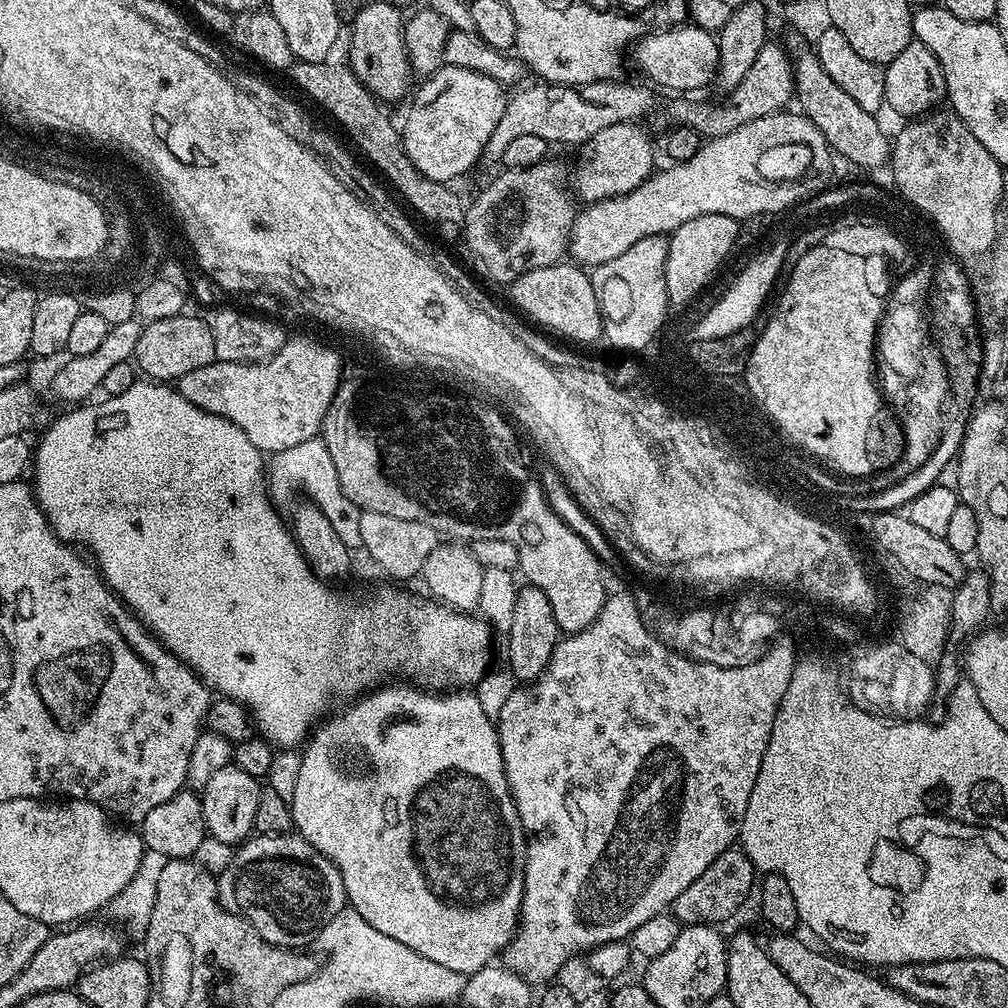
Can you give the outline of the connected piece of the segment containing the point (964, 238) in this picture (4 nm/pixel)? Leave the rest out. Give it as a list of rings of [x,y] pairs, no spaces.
[[[951,110],[913,119],[891,141],[890,169],[896,188],[917,213],[930,218],[953,257],[987,257],[998,243],[1005,169]]]

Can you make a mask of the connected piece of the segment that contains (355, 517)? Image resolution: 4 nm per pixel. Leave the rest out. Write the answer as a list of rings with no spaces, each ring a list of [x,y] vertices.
[[[317,438],[298,442],[298,446],[290,446],[290,450],[275,453],[270,464],[270,476],[280,484],[289,484],[290,487],[300,487],[303,495],[320,508],[322,514],[330,520],[330,526],[334,526],[334,534],[342,538],[342,542],[350,550],[360,548],[362,542],[362,530],[358,530],[360,521],[360,509],[357,504],[346,494],[342,494],[342,486],[338,486],[338,470],[334,470],[334,458],[330,458],[330,450],[326,450],[323,439]]]

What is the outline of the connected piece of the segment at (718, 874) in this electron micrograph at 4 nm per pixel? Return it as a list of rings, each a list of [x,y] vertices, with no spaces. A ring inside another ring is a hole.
[[[739,846],[727,848],[725,852],[718,854],[718,858],[714,858],[714,862],[710,862],[710,866],[706,866],[706,870],[702,870],[702,874],[698,874],[698,878],[694,878],[694,882],[690,882],[690,886],[686,886],[686,890],[682,890],[682,894],[678,894],[678,898],[674,898],[670,915],[681,926],[689,924],[720,926],[723,920],[730,919],[743,906],[752,884],[754,888],[757,876],[756,867],[750,862],[743,848]]]

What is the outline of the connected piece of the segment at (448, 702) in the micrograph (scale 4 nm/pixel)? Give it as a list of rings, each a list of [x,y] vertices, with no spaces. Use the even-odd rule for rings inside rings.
[[[392,682],[353,699],[345,707],[349,707],[345,712],[338,713],[333,720],[325,719],[313,727],[302,748],[298,782],[295,783],[291,802],[295,831],[306,842],[310,842],[310,846],[326,854],[330,862],[334,862],[338,874],[342,874],[347,903],[354,911],[362,914],[362,918],[366,918],[366,922],[370,922],[374,930],[387,934],[389,938],[395,938],[397,942],[402,942],[402,946],[410,946],[410,950],[418,950],[422,958],[430,958],[430,962],[439,962],[449,970],[458,970],[465,974],[491,965],[512,941],[520,919],[526,851],[524,828],[520,824],[516,803],[506,782],[500,739],[497,738],[493,717],[488,717],[483,702],[472,692],[475,691],[448,690],[444,692],[445,696],[439,696],[441,693],[436,690],[425,690],[408,682]]]

